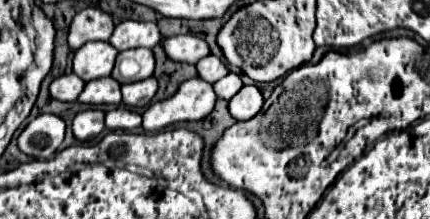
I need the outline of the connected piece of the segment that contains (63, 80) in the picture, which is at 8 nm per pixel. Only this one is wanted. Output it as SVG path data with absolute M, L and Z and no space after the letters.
M75 73L61 75L61 77L53 79L53 83L49 85L49 93L57 101L75 101L79 97L83 85L85 85L85 81L79 79Z

